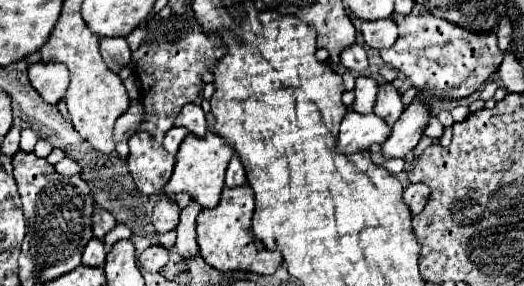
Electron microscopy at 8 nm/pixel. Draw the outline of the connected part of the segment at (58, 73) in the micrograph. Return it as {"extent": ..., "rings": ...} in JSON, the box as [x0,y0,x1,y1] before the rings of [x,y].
{"extent":[28,63,68,105],"rings":[[[32,63],[28,67],[32,87],[46,103],[56,105],[68,89],[68,69],[62,63]]]}

